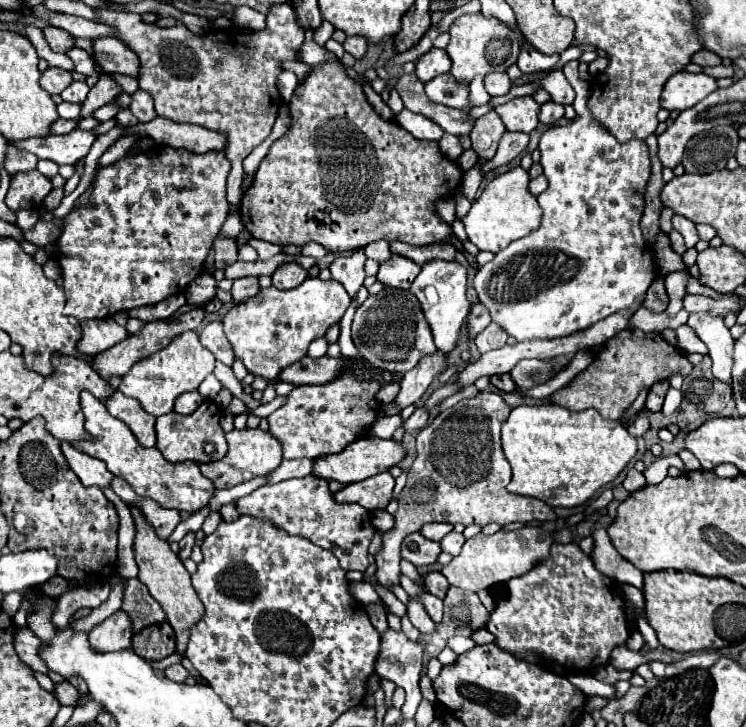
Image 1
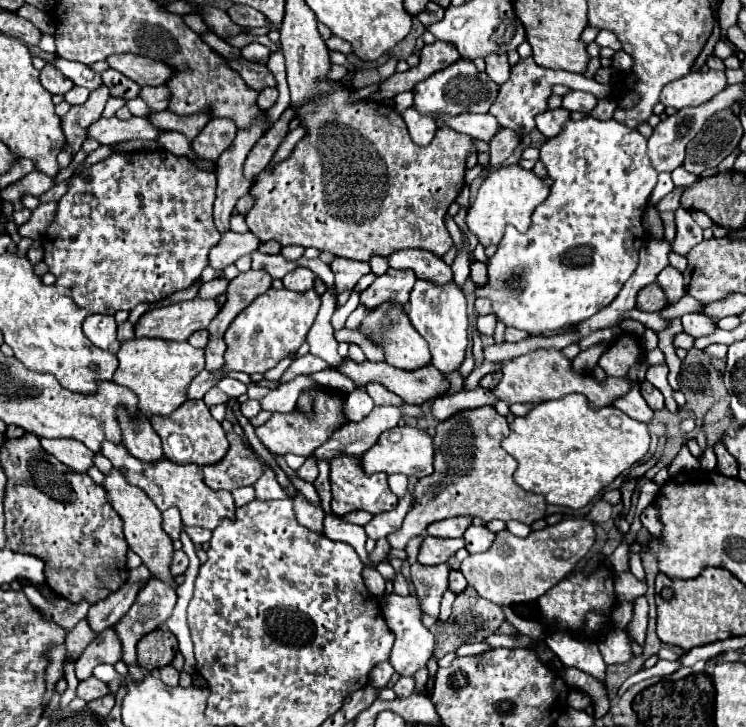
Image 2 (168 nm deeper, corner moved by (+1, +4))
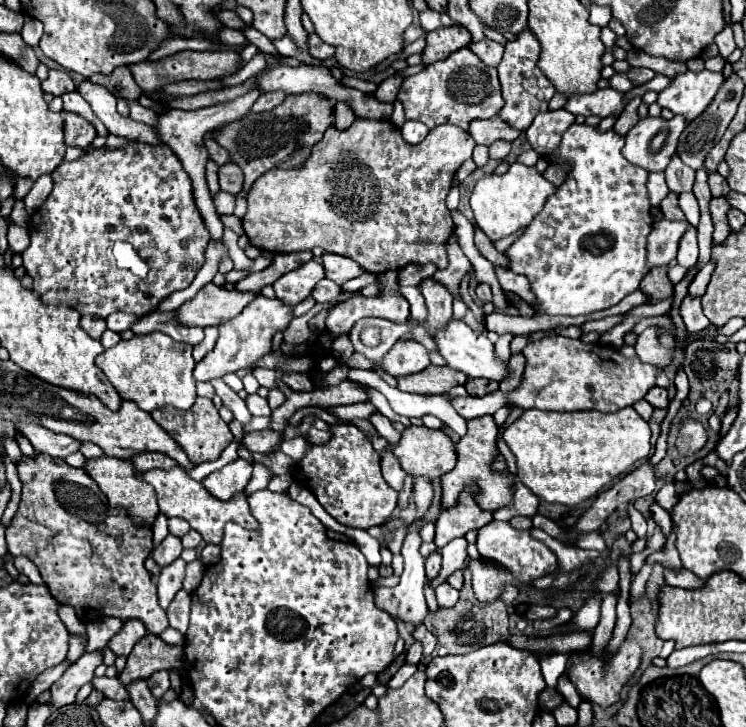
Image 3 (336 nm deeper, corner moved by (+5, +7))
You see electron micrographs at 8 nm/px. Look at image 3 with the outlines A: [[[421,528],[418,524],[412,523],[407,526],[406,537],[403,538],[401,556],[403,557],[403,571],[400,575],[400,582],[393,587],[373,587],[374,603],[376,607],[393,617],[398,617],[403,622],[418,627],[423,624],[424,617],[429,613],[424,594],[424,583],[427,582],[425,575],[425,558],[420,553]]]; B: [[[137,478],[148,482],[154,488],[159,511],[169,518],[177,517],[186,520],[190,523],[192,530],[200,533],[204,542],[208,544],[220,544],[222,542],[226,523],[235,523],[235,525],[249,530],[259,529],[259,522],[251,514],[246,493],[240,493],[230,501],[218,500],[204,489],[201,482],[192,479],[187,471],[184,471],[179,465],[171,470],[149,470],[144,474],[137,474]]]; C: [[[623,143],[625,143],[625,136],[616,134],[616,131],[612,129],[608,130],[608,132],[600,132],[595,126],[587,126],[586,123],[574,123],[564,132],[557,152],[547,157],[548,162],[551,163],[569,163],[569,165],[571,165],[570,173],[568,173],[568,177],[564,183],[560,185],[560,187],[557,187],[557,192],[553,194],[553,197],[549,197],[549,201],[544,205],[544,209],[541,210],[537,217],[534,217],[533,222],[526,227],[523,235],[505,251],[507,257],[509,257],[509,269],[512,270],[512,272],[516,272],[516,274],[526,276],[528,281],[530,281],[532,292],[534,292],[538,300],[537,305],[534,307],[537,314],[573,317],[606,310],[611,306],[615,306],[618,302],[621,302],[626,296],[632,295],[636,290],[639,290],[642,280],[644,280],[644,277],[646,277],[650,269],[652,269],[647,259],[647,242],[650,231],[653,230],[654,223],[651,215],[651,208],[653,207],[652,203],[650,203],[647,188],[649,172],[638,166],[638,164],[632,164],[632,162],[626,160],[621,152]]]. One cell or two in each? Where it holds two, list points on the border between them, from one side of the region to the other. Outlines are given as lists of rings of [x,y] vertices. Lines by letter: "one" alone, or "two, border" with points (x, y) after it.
A: one
B: one
C: one

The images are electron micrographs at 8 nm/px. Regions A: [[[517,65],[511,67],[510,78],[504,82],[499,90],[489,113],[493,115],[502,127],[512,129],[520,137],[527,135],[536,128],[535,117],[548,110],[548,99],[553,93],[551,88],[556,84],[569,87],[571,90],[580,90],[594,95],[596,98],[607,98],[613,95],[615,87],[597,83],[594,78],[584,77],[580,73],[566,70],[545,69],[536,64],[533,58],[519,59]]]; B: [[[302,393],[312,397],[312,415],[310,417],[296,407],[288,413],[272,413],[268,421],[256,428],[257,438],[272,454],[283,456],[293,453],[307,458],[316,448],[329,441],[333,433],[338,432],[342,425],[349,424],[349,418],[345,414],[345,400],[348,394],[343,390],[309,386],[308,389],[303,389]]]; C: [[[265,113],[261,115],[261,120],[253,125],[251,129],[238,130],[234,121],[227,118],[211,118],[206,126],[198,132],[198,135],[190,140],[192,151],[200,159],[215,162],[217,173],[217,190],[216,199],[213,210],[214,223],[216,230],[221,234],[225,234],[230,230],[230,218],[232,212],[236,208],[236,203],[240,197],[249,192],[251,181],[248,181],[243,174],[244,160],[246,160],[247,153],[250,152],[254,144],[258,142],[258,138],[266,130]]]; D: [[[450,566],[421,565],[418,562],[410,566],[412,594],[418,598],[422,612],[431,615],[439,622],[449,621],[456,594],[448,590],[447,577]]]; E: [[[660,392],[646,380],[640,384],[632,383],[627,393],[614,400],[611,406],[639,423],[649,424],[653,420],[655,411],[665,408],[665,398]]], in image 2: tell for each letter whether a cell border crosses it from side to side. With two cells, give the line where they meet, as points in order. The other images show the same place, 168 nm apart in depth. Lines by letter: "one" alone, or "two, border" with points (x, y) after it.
A: one
B: one
C: two, border (238, 130), (235, 133), (235, 137), (215, 162)
D: two, border (447, 589), (441, 595), (438, 608), (439, 619)
E: two, border (639, 384), (638, 389), (641, 396), (654, 411)

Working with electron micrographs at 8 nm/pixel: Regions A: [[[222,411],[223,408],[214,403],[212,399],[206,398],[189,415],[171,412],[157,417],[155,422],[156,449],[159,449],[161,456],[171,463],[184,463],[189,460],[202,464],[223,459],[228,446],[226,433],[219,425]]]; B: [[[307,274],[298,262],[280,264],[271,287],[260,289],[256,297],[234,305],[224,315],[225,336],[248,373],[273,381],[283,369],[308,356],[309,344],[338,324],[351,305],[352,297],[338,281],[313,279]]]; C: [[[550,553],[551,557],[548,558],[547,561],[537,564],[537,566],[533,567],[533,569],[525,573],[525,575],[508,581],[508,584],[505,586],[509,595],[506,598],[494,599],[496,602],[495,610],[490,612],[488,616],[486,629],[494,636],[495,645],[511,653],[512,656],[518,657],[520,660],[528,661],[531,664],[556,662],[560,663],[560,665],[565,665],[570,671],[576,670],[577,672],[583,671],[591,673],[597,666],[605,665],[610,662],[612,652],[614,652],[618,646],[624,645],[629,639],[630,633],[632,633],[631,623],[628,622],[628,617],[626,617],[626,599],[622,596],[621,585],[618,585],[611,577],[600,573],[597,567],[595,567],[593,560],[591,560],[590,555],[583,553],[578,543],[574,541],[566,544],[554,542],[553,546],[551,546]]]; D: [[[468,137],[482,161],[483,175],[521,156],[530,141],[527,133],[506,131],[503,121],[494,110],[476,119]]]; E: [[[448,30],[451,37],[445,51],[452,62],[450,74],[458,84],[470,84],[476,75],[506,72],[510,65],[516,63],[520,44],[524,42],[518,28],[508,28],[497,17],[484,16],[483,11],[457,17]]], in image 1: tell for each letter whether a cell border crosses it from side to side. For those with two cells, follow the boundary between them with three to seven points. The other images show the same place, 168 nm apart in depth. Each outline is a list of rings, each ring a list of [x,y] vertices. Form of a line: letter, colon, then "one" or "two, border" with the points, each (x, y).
A: one
B: two, border (308, 277), (293, 288), (279, 289), (272, 286)
C: one
D: two, border (506, 131), (500, 137), (495, 153), (488, 160), (482, 162)
E: one

